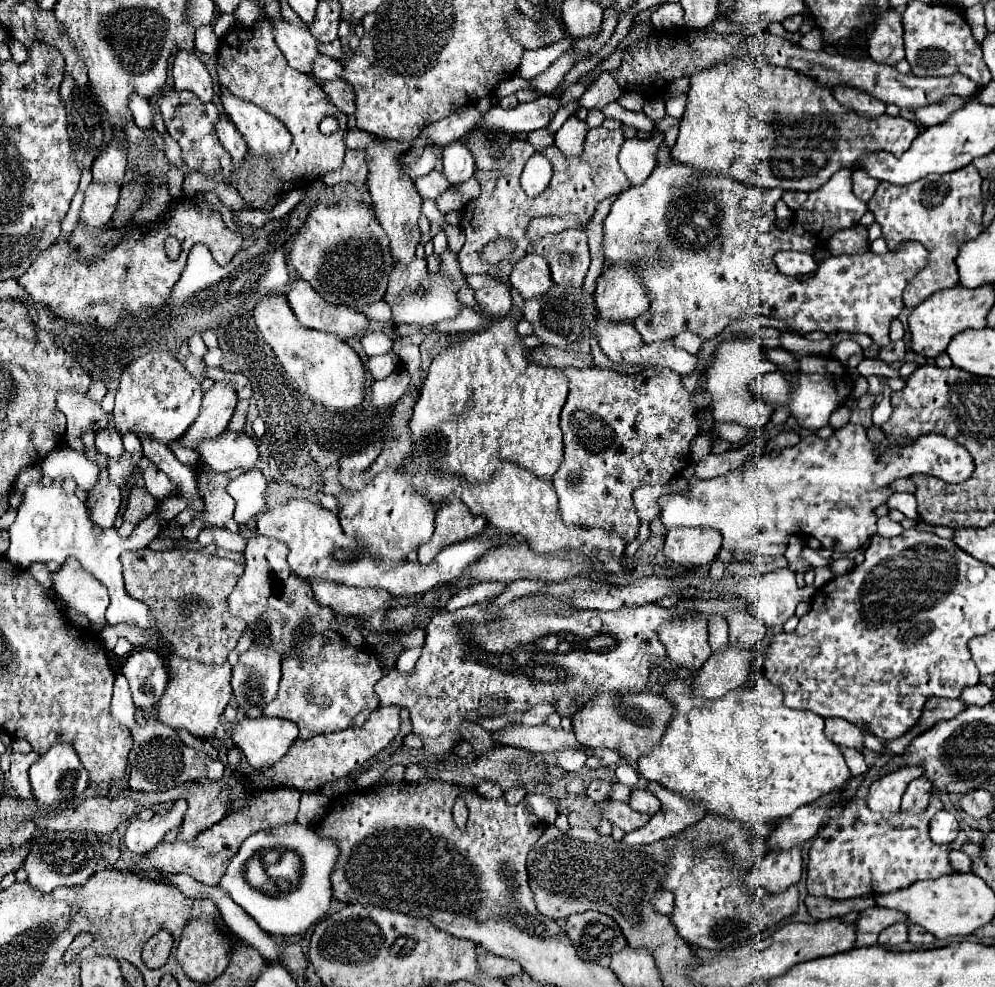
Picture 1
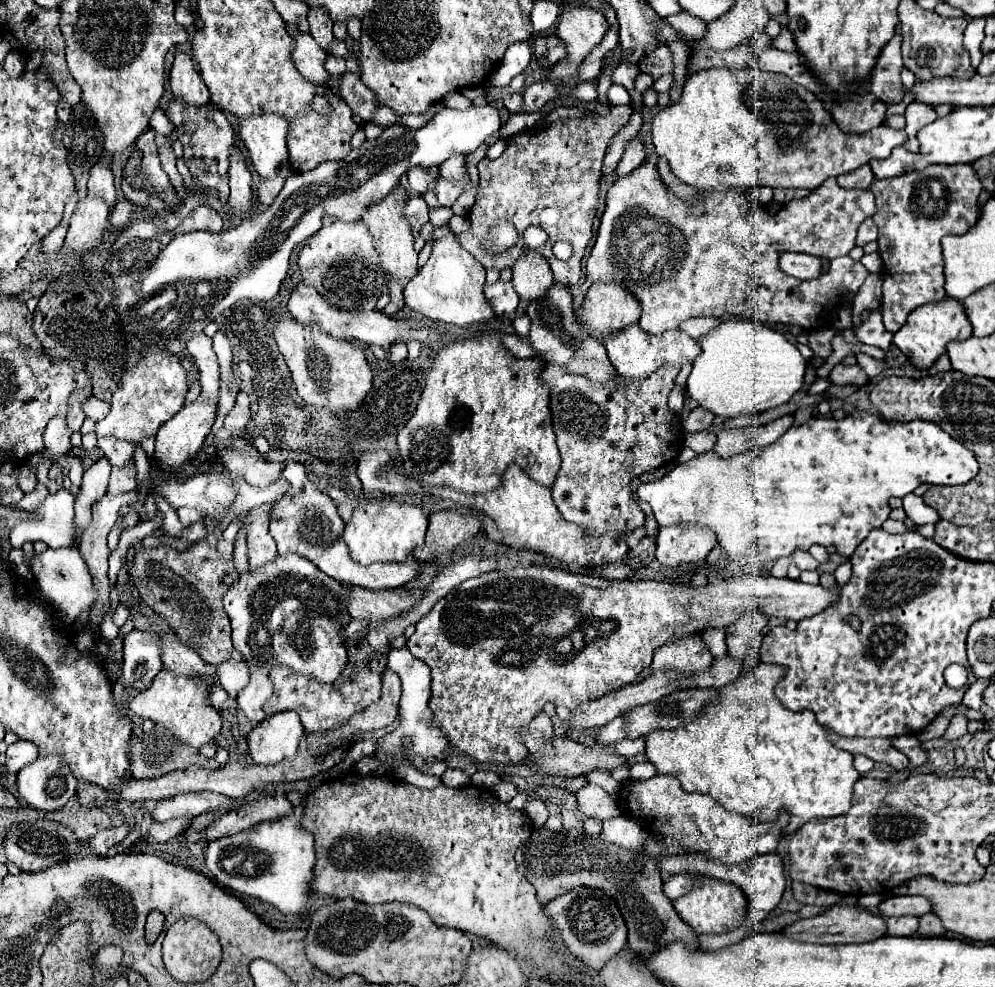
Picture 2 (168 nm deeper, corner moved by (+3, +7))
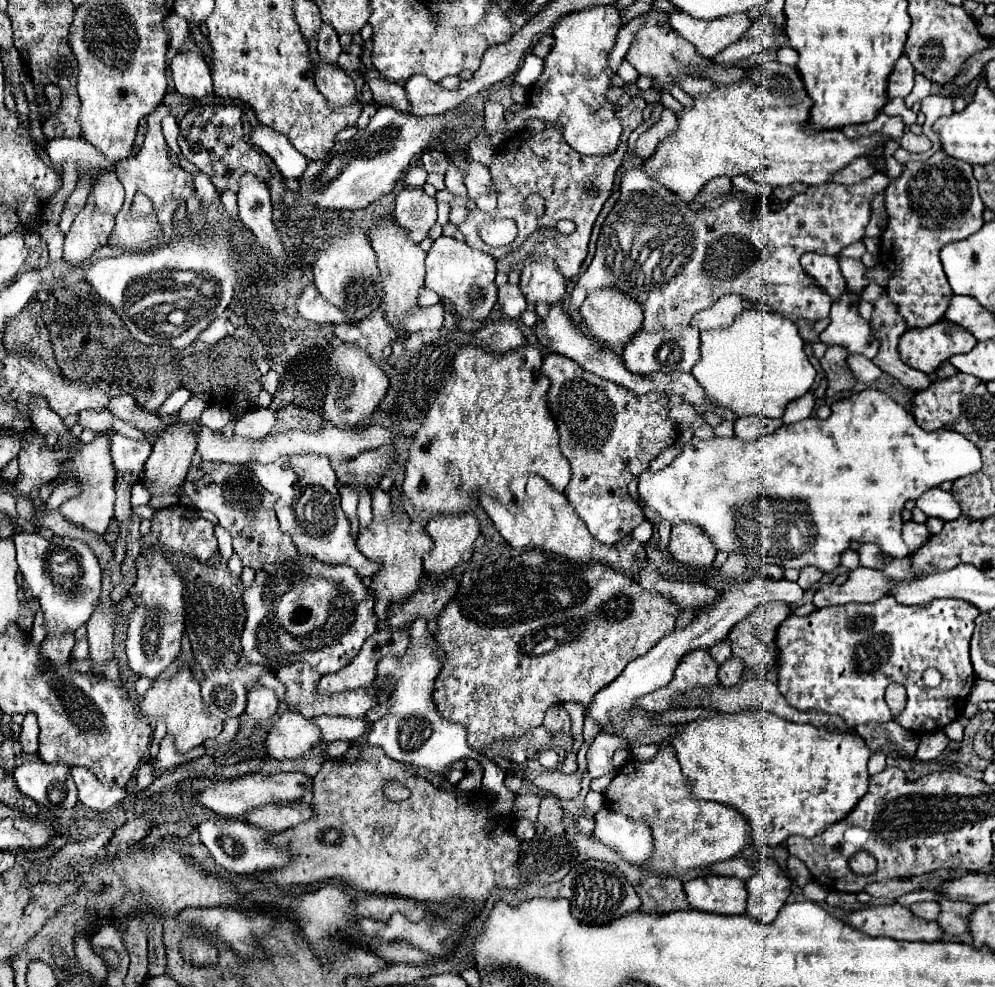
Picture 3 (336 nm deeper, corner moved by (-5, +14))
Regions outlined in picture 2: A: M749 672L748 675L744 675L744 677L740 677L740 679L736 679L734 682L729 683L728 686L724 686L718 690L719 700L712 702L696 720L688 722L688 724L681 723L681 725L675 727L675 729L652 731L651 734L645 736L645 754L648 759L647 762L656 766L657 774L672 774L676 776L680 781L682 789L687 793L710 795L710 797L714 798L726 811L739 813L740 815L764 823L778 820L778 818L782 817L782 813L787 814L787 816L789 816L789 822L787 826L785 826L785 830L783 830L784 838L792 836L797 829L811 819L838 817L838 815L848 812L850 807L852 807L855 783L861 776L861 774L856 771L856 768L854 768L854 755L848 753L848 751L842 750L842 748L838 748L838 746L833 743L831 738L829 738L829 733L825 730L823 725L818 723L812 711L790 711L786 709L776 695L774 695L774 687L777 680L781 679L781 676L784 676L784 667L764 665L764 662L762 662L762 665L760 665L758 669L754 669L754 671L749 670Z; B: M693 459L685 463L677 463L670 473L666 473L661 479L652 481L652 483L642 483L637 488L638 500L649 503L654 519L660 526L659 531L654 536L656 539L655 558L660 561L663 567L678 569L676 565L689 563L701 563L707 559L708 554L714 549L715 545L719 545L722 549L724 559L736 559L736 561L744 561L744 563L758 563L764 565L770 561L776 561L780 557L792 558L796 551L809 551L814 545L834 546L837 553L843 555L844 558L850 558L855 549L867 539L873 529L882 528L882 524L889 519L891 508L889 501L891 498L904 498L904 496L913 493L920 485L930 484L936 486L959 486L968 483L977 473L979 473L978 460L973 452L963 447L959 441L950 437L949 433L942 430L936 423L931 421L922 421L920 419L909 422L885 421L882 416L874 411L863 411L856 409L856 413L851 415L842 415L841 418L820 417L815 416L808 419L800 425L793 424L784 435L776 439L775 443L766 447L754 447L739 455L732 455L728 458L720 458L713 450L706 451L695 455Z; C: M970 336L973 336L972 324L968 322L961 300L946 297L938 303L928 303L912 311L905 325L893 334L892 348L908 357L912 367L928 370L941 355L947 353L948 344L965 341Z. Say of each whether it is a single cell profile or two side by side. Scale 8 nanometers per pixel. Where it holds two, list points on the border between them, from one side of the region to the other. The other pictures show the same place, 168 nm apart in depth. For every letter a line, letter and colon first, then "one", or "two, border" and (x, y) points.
A: one
B: two, border (660, 528), (664, 525), (680, 523), (697, 524), (709, 528), (715, 534), (717, 543)
C: one

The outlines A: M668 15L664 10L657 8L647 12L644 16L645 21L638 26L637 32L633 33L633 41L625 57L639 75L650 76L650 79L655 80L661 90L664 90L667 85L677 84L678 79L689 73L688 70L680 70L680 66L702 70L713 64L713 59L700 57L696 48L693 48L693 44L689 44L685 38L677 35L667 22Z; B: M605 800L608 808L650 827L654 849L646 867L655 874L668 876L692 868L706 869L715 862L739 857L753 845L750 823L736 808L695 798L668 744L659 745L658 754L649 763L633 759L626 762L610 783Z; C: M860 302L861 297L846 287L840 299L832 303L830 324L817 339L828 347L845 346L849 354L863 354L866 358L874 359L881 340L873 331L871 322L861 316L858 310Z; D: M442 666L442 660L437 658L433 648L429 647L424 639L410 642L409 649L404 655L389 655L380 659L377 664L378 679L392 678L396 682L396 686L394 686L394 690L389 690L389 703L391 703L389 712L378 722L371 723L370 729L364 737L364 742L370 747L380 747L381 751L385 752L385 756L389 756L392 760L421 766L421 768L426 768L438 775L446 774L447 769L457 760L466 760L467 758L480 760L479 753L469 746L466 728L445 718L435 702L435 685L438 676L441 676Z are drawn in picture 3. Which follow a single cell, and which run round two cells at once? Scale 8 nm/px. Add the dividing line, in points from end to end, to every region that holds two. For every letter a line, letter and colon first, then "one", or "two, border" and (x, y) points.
A: one
B: one
C: one
D: one

